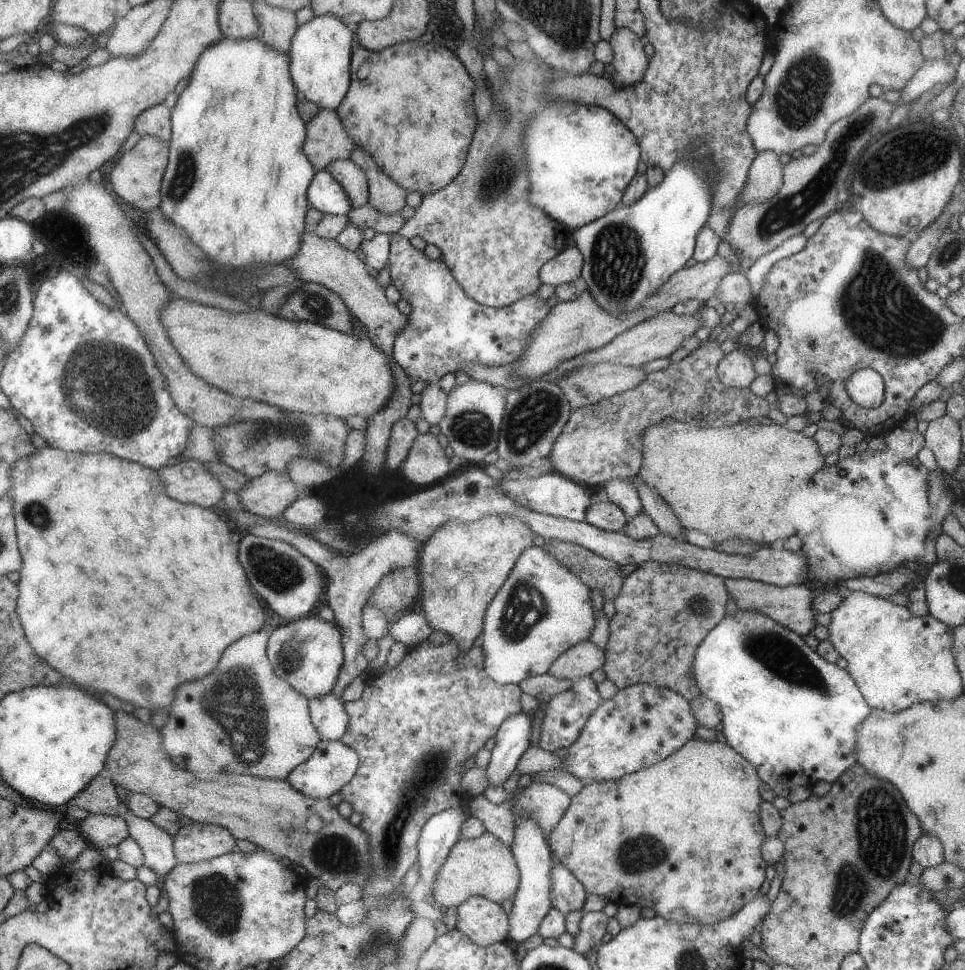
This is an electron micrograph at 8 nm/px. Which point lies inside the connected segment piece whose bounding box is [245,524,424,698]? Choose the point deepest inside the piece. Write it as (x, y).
(351, 578)

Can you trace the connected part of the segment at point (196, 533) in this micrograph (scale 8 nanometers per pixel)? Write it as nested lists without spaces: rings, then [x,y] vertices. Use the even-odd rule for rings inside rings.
[[[48,445],[39,448],[35,456],[15,462],[11,474],[13,474],[13,485],[9,494],[12,494],[15,499],[13,509],[23,554],[23,568],[20,570],[18,581],[19,618],[22,619],[27,638],[30,639],[31,646],[35,648],[37,655],[41,656],[46,663],[50,663],[55,670],[59,670],[67,682],[73,683],[75,680],[75,684],[81,684],[89,690],[109,692],[121,698],[123,702],[143,706],[147,710],[167,708],[171,706],[175,688],[181,682],[197,680],[209,674],[227,646],[243,635],[263,628],[261,624],[264,624],[265,616],[263,616],[261,604],[255,598],[253,590],[249,588],[235,554],[231,552],[231,546],[229,546],[231,536],[229,536],[229,526],[225,524],[225,520],[221,520],[215,512],[211,512],[211,509],[199,508],[194,504],[179,504],[177,500],[171,500],[169,496],[165,496],[161,490],[161,480],[154,470],[141,463],[105,452],[89,454],[67,452]]]

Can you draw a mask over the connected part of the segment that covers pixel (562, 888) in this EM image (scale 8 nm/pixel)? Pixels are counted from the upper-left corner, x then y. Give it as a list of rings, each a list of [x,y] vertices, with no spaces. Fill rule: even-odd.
[[[554,858],[549,870],[549,898],[551,907],[561,914],[582,910],[587,898],[582,883],[571,874],[570,870],[567,870],[566,866],[561,866]]]

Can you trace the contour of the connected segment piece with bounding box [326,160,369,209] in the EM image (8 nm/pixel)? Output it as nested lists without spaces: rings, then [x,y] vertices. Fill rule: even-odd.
[[[335,160],[326,170],[346,190],[353,203],[352,209],[366,204],[369,200],[369,179],[363,170],[359,170],[359,166],[350,160]]]

